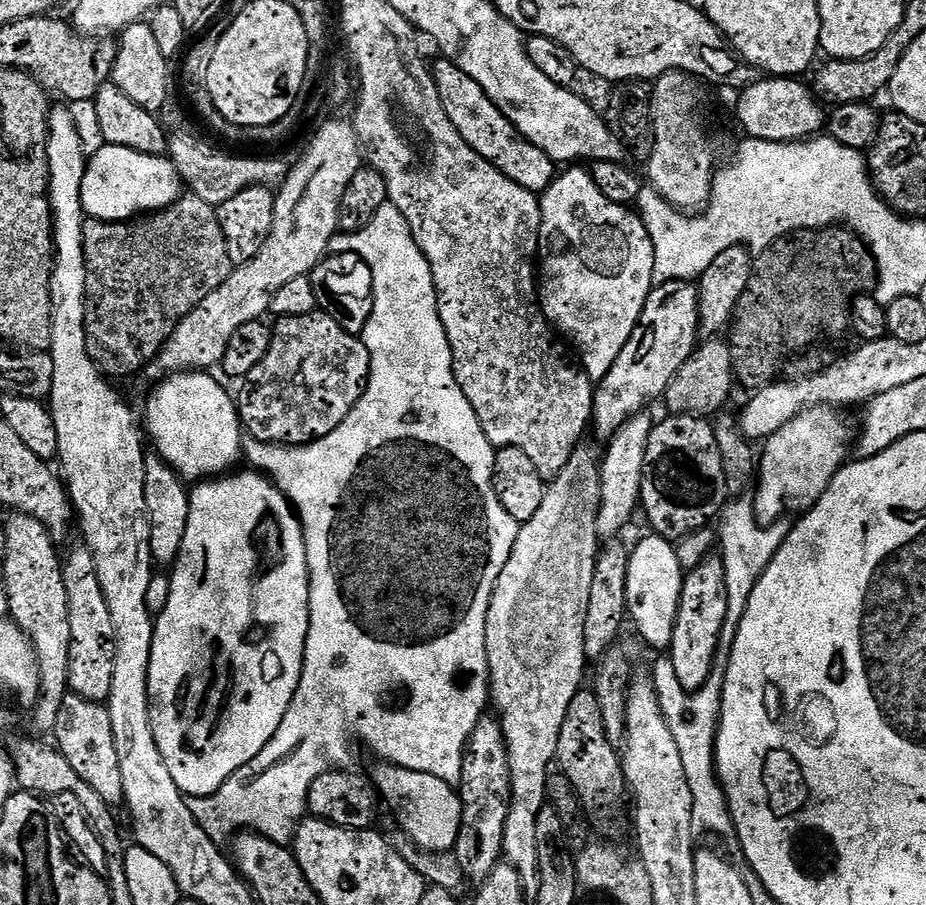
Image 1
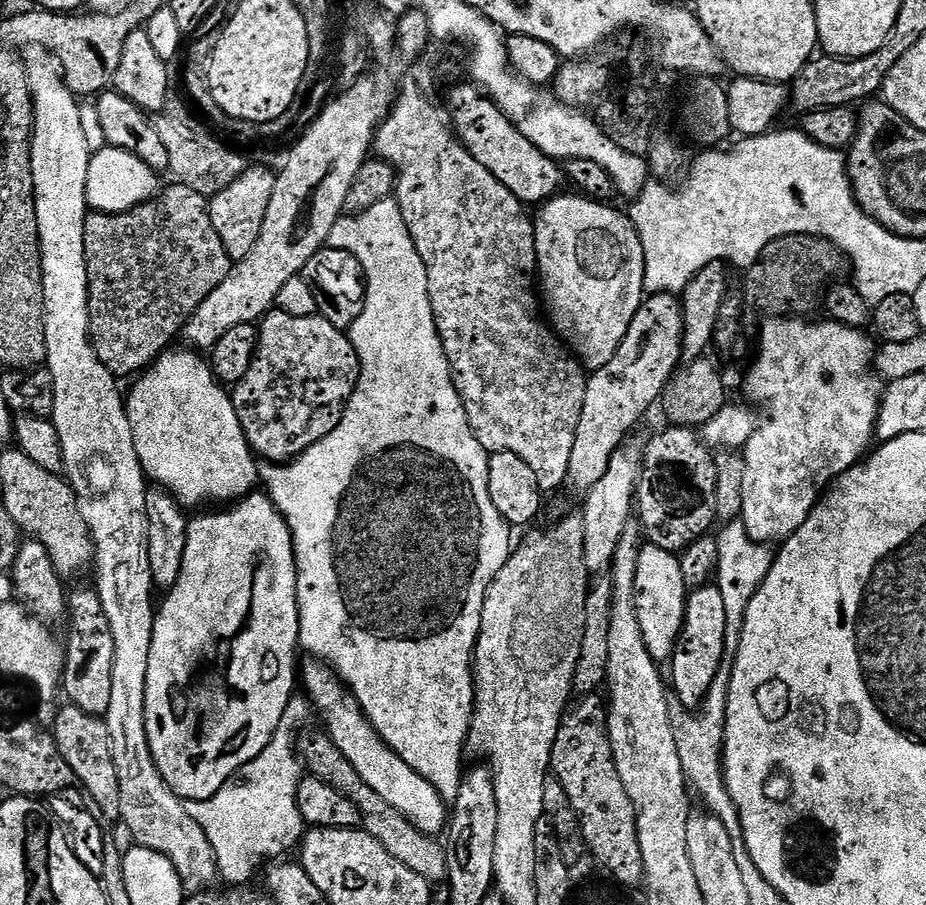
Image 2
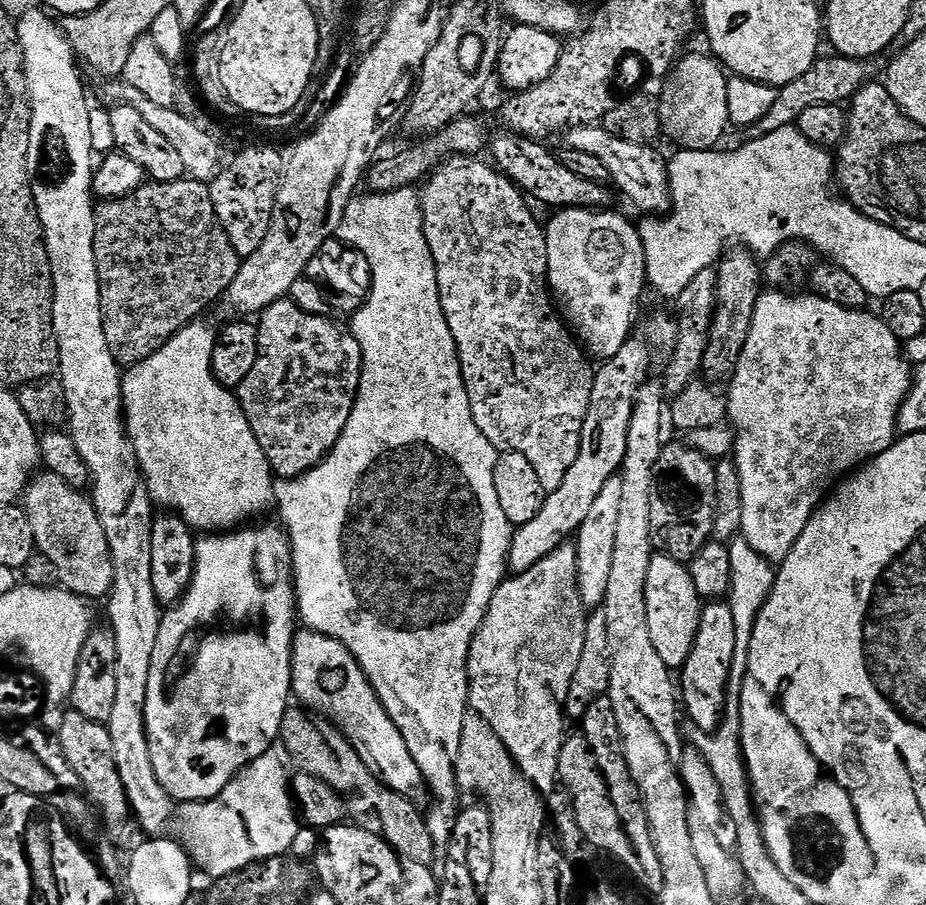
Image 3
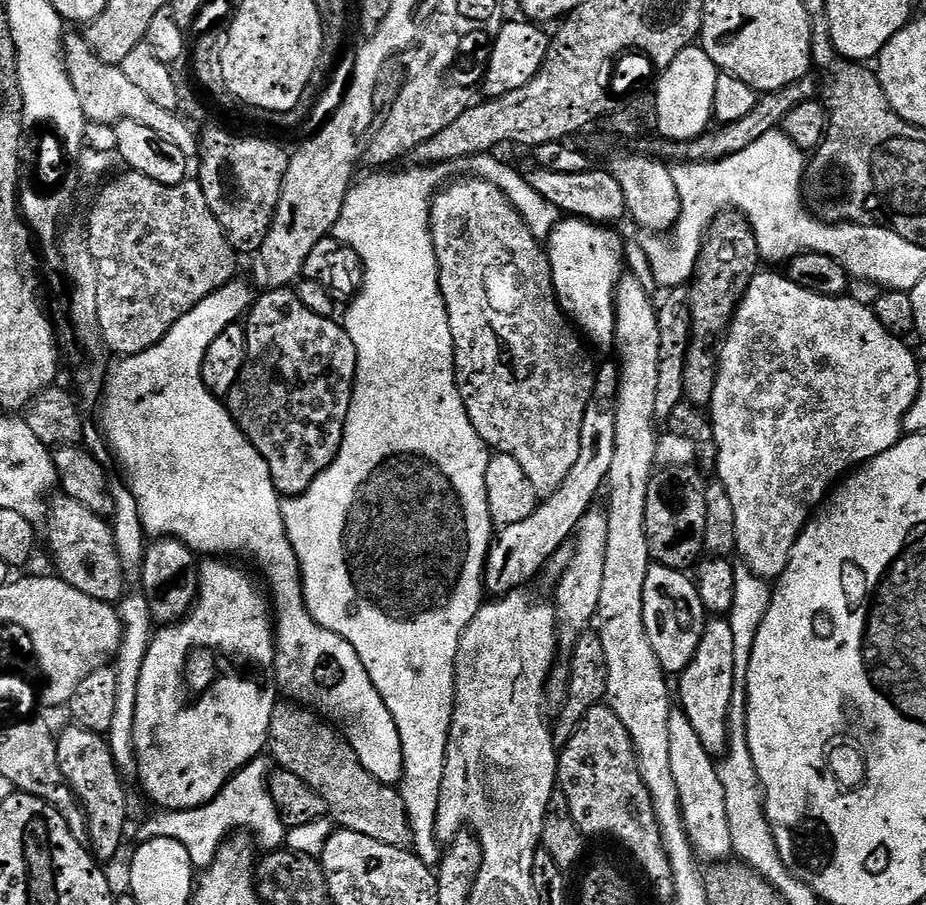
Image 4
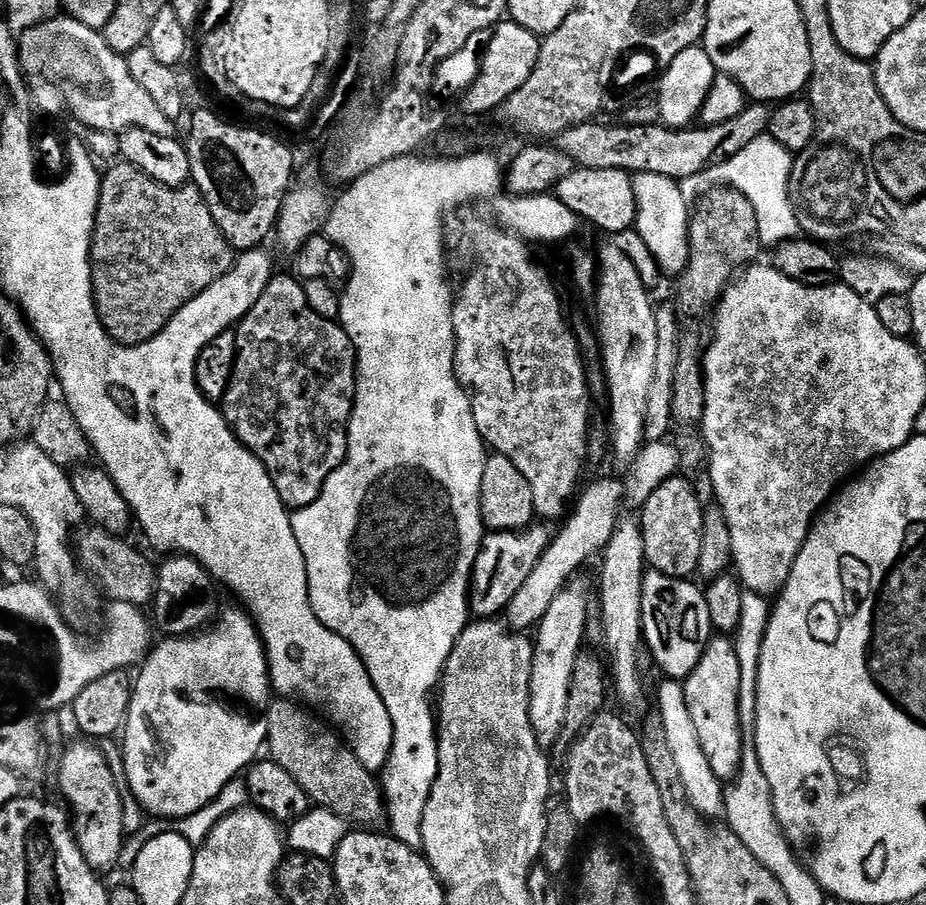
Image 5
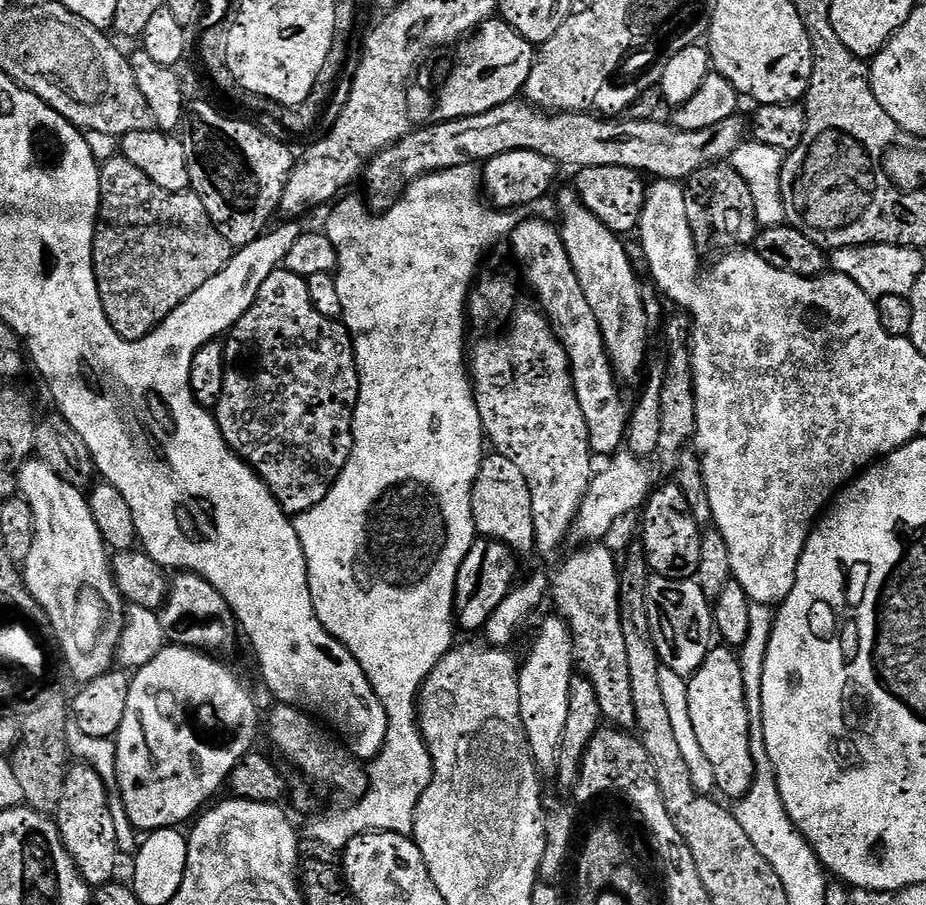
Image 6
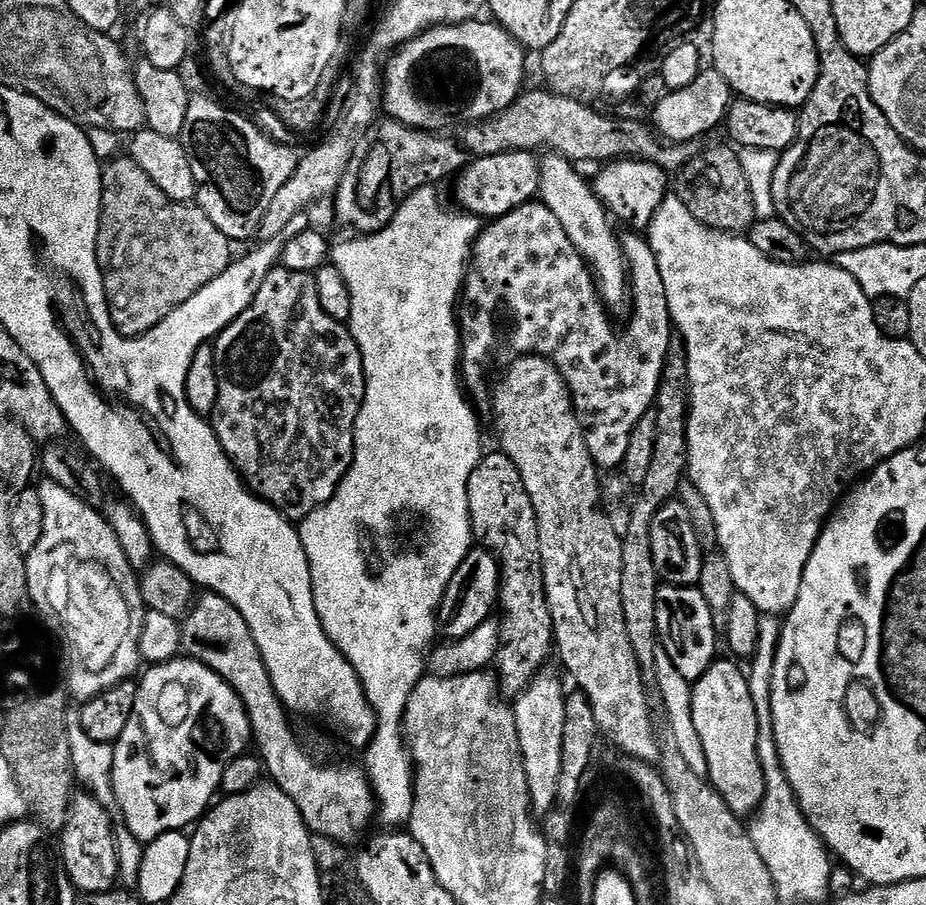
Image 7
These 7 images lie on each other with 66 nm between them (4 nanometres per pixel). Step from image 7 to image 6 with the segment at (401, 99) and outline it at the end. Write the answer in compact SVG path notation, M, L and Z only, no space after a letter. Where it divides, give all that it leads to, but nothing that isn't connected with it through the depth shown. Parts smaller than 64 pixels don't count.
M502 18L485 20L471 38L463 41L463 46L456 69L445 78L440 93L435 93L437 121L486 114L486 110L494 110L494 106L517 99L523 93L526 78L530 78L530 70L536 61L534 45Z

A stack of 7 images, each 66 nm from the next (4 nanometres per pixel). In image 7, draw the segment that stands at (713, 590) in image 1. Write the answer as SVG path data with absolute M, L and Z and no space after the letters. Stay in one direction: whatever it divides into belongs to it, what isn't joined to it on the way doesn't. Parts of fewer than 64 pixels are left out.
M727 659L713 660L706 674L692 684L694 730L698 730L698 738L702 738L708 783L735 816L748 818L759 808L766 790L762 762L758 758L758 714L750 694L748 672L740 669L735 659Z

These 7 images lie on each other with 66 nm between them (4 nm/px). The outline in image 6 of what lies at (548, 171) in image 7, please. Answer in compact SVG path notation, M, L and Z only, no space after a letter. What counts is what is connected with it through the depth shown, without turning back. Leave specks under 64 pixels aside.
M575 191L558 196L558 231L566 246L566 254L578 274L582 294L598 318L604 345L612 363L612 370L621 381L632 380L643 373L648 356L648 324L650 317L644 310L644 296L636 268L624 249L617 233L611 232L598 217L590 214Z

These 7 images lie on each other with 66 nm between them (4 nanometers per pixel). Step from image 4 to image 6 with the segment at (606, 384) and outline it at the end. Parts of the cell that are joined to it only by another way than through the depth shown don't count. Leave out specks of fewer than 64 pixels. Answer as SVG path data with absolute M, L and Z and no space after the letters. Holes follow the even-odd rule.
M480 538L472 545L468 557L464 560L464 568L458 570L458 578L463 582L462 595L458 594L454 598L456 610L454 618L462 630L464 628L476 633L481 631L494 610L508 597L518 580L516 560L518 560L517 553L513 552L507 544L499 544L497 540ZM470 572L472 572L472 580L468 580Z

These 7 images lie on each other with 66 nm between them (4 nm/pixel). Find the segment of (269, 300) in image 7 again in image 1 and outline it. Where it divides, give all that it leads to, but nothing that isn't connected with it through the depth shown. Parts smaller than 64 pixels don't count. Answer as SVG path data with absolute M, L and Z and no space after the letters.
M322 311L305 316L282 316L272 328L270 350L266 358L250 374L243 377L238 392L238 411L243 431L253 440L264 444L313 444L326 438L326 434L337 431L362 398L370 374L370 358L363 339L359 335L342 330L334 318Z

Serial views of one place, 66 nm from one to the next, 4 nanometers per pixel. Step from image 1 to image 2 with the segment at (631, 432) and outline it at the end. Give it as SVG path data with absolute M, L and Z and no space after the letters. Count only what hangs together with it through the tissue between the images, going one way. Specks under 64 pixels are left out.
M622 447L616 451L614 458L610 458L606 474L602 474L600 481L586 493L588 502L582 509L582 515L586 538L586 566L589 573L604 574L611 569L618 542L622 542L622 534L630 527L628 518L634 514L634 501L638 496L641 471L641 449Z

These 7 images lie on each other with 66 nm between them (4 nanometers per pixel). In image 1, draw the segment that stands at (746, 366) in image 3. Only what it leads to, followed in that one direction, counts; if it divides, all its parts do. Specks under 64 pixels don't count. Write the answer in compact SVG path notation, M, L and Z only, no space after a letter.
M835 407L807 408L763 441L764 453L761 451L758 456L758 484L760 480L760 489L757 490L756 496L754 495L758 523L765 526L773 524L792 514L788 512L803 514L816 505L818 498L822 498L822 494L826 494L830 482L838 475L849 459L850 445L854 440L853 435L850 436L848 420L843 414L845 414L843 411L837 410Z

